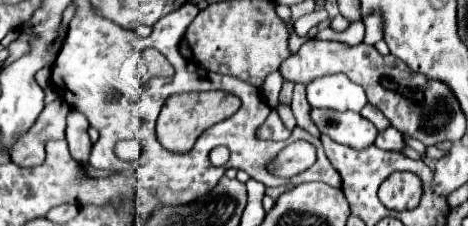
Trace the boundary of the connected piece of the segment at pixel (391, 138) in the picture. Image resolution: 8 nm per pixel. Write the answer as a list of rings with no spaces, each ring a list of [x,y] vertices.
[[[388,127],[376,135],[374,145],[380,149],[386,149],[386,151],[400,151],[404,147],[404,139],[394,127]]]

